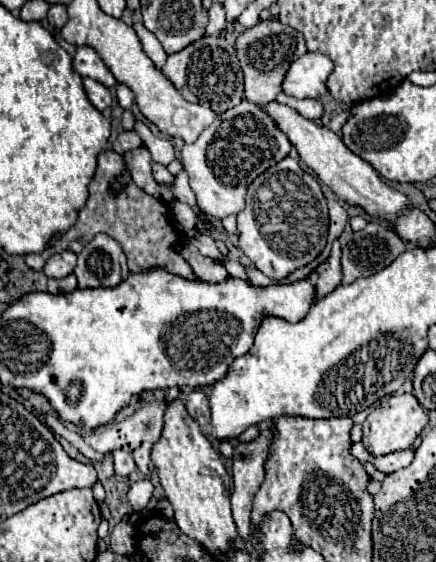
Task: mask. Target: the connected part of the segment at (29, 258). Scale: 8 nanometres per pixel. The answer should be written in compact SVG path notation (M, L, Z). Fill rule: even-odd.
M115 150L101 152L93 184L89 186L89 200L87 200L85 208L79 212L77 224L73 228L69 228L65 234L55 234L53 246L49 250L45 248L41 254L27 254L25 256L27 266L33 268L33 270L43 270L45 262L55 252L71 250L71 252L79 254L85 248L85 242L91 242L95 234L103 232L103 234L109 234L111 238L115 238L121 244L123 252L127 254L131 272L137 274L137 272L153 270L155 266L159 266L159 268L165 268L167 272L177 274L181 278L197 280L189 262L183 260L183 256L177 250L185 242L185 236L175 228L175 224L171 220L169 206L163 204L163 200L159 200L159 198L147 194L145 190L141 190L133 180L129 180L127 186L121 188L119 192L111 190L111 184L123 172L125 172L125 162L123 162L121 154L117 154Z

